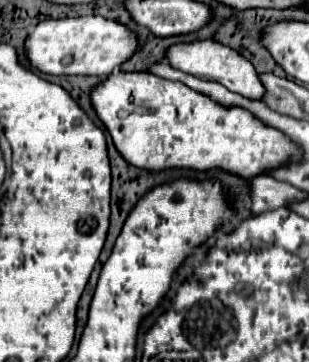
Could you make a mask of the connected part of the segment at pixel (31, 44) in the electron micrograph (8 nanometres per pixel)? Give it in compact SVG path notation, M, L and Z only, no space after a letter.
M76 16L76 18L48 18L36 26L36 30L26 38L26 52L38 70L54 76L108 76L130 60L140 50L138 32L108 20L102 16Z

